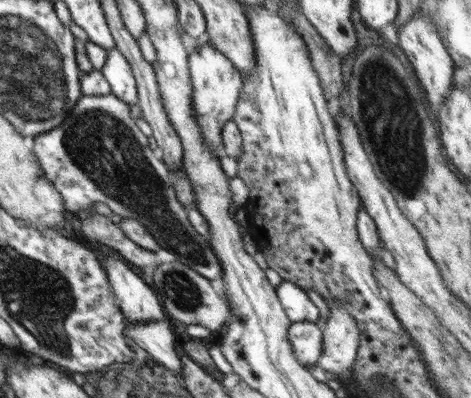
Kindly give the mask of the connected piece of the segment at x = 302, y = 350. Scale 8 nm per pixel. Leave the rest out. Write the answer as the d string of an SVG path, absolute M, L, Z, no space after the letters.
M296 322L288 330L293 351L304 367L317 364L323 349L323 331L317 323Z

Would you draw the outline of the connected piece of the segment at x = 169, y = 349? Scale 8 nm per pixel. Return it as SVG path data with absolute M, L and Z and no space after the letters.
M168 320L128 323L124 331L126 331L126 339L134 347L152 355L159 364L180 376L181 358L177 353L180 340L170 328Z

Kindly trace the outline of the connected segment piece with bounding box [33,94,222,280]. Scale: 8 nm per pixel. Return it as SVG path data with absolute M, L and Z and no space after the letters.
M113 94L82 95L60 126L37 134L33 139L33 151L45 177L62 195L70 215L79 210L94 209L94 205L102 202L122 218L139 220L152 233L160 247L172 252L176 256L176 261L186 264L186 267L192 268L200 276L204 276L204 279L222 279L222 266L218 264L218 258L210 241L193 229L187 212L180 204L174 190L171 171L168 170L167 164L160 158L158 152L150 149L148 137L139 129L137 121L130 115L129 104Z

